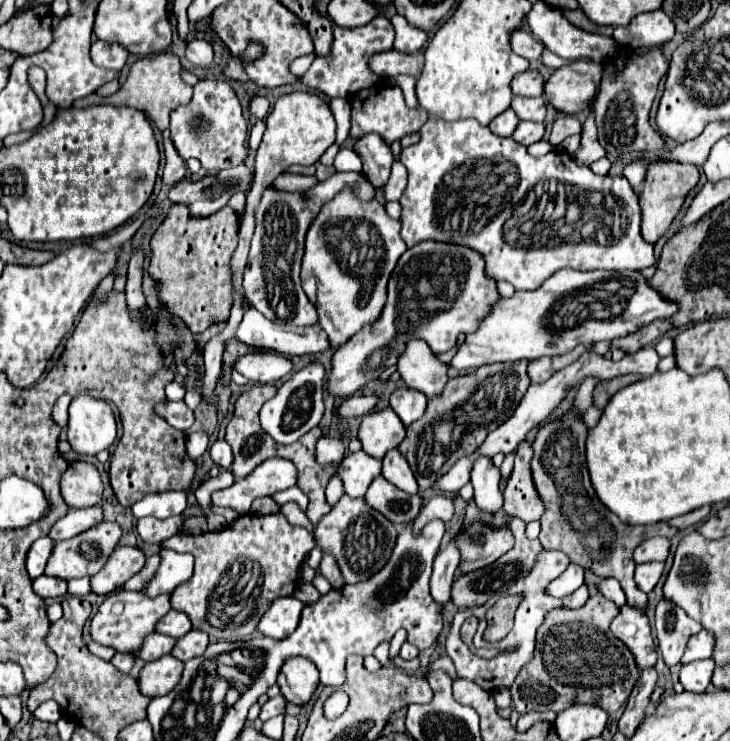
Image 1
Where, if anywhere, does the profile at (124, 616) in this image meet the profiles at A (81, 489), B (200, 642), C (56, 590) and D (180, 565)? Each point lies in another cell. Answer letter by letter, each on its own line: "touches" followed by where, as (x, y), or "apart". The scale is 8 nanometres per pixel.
A: apart
B: apart
C: apart
D: touches (154, 596)

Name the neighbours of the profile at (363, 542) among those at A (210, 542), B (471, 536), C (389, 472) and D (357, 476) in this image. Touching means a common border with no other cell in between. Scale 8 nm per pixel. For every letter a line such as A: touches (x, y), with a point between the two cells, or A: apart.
A: touches (314, 539)
B: apart
C: apart
D: touches (353, 497)

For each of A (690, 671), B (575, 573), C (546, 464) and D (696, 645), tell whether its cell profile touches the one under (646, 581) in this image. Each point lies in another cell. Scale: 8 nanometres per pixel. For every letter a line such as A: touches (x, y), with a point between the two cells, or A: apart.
A: apart
B: apart
C: touches (636, 583)
D: apart

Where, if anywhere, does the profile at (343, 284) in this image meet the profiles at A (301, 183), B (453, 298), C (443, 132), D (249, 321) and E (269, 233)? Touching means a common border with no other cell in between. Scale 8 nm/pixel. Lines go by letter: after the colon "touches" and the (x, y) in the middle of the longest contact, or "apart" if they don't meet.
A: apart
B: touches (384, 305)
C: touches (400, 235)
D: touches (325, 333)
E: touches (305, 240)

